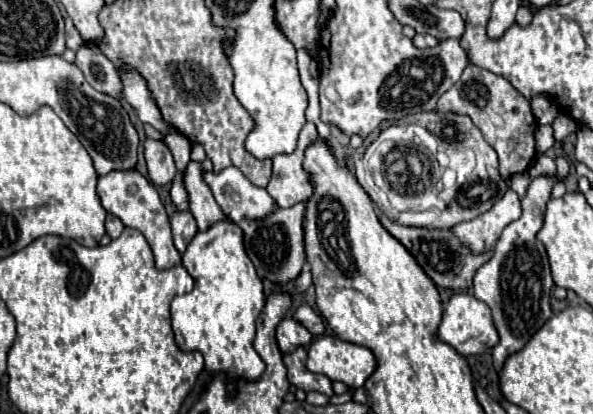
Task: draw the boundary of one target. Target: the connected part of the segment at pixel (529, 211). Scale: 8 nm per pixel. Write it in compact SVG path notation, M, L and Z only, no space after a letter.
M559 157L555 177L537 177L531 181L527 195L521 201L523 215L519 217L519 221L513 221L503 229L493 249L493 257L475 273L473 295L489 305L495 327L499 331L499 343L493 347L493 365L497 371L503 367L505 359L515 351L521 351L525 343L531 339L531 335L551 317L549 295L553 279L545 247L535 235L543 225L543 209L551 199L551 187L563 177L567 177L567 173L569 163L567 159Z

